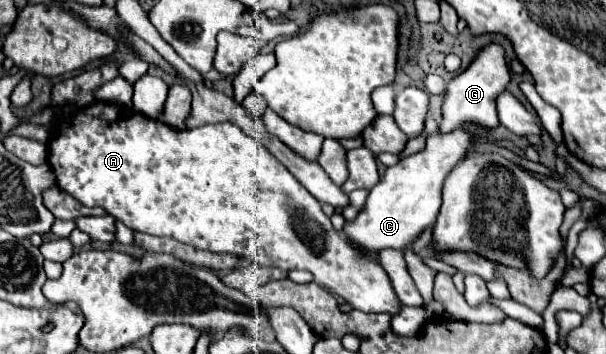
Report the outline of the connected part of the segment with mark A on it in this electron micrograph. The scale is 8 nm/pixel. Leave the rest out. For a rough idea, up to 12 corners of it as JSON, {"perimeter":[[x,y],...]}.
{"perimeter":[[95,102],[61,190],[131,230],[403,308],[321,202],[231,122]]}

